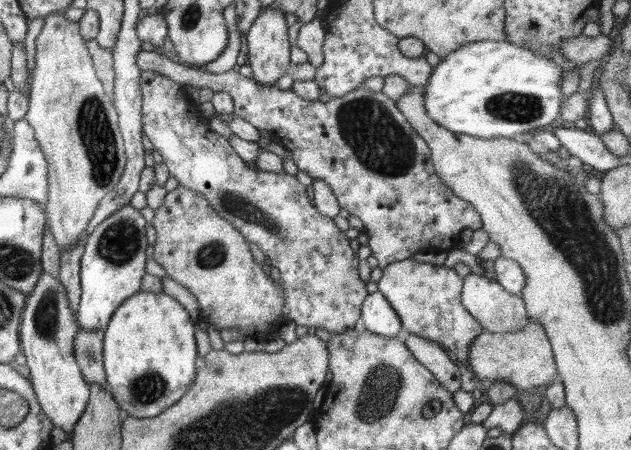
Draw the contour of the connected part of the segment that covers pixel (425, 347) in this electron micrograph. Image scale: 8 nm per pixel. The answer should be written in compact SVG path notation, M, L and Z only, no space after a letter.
M411 334L406 339L405 345L411 350L414 358L419 360L435 376L438 383L448 393L456 393L461 390L461 372L438 343L428 338Z

